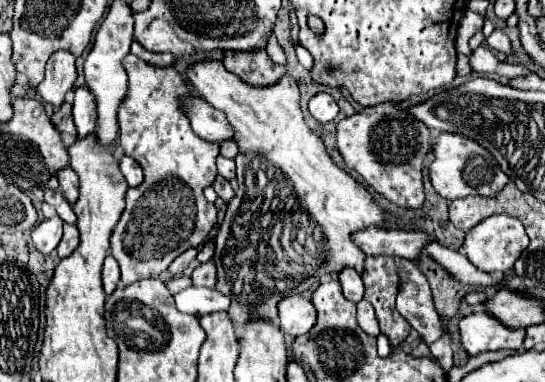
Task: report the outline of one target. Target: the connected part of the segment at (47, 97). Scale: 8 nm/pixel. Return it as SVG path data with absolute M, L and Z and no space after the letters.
M55 52L47 60L45 78L39 84L37 94L41 94L41 98L45 102L59 108L63 104L63 100L65 100L65 94L73 88L75 78L77 78L75 56L71 56L69 52Z

